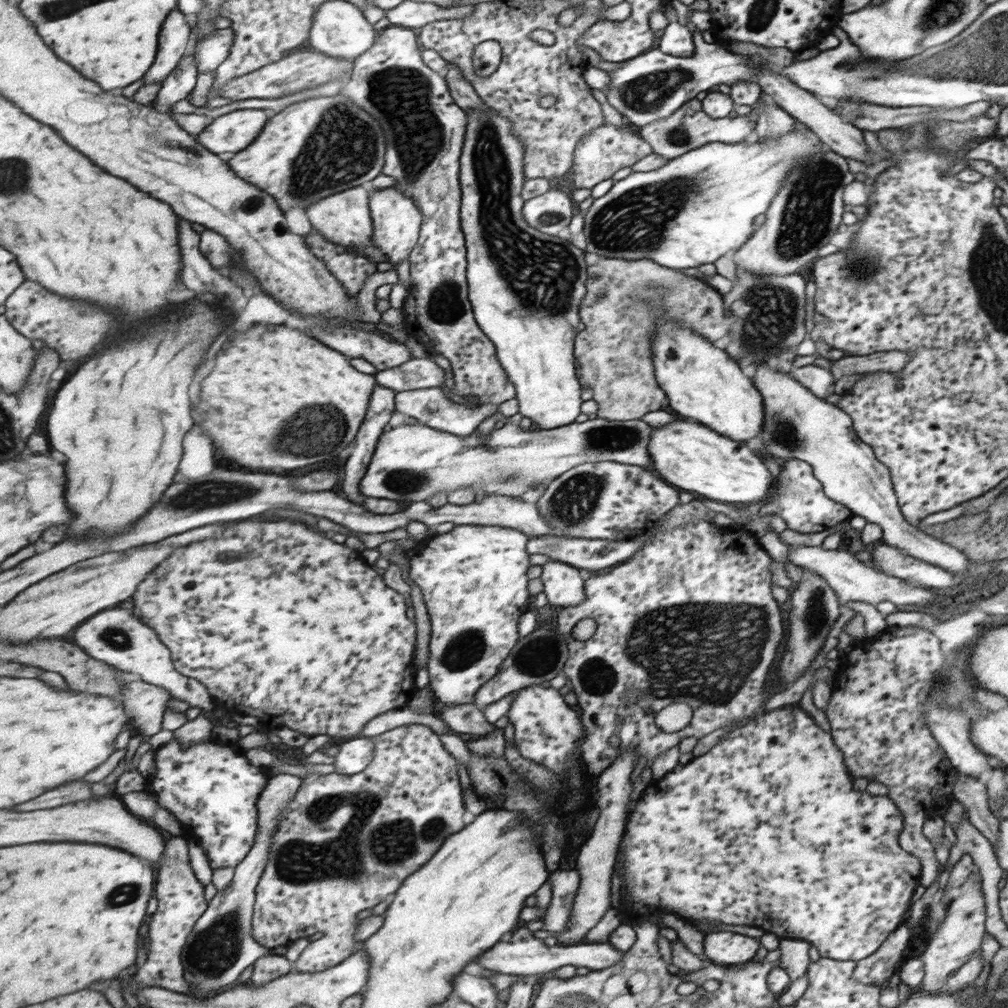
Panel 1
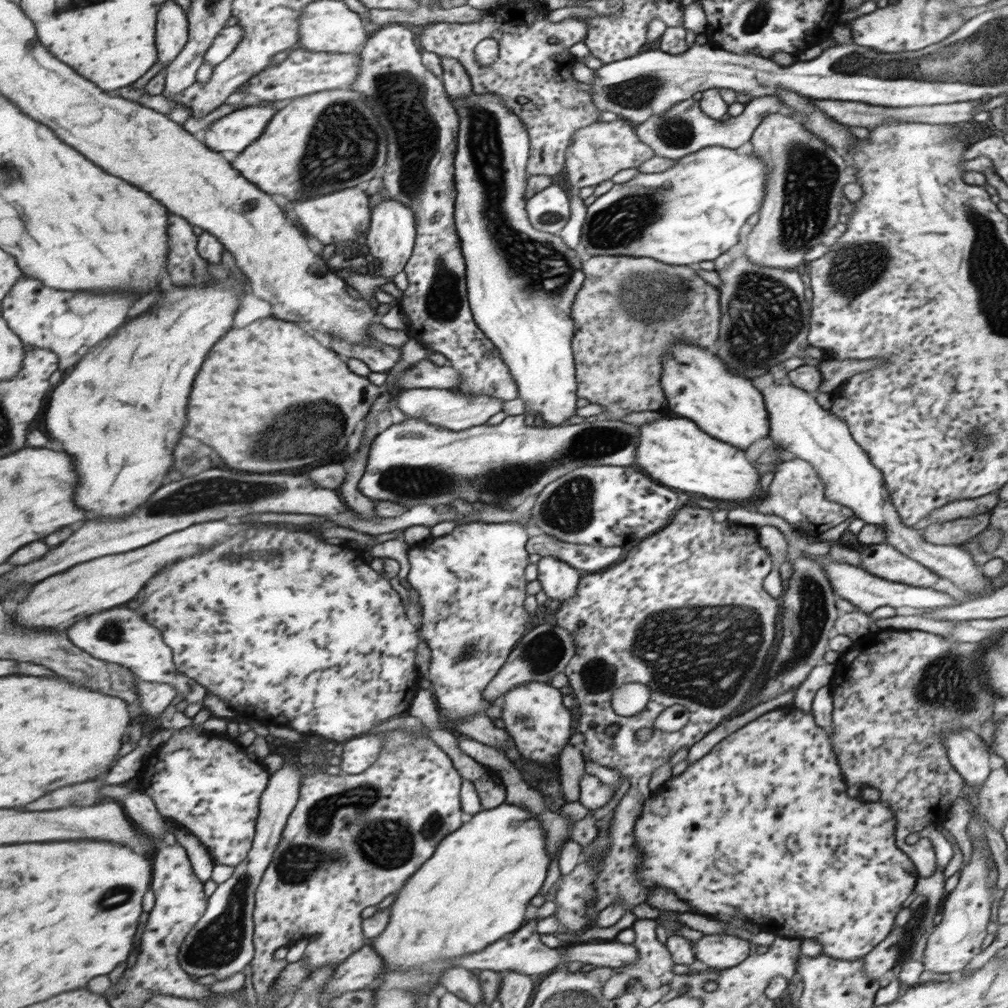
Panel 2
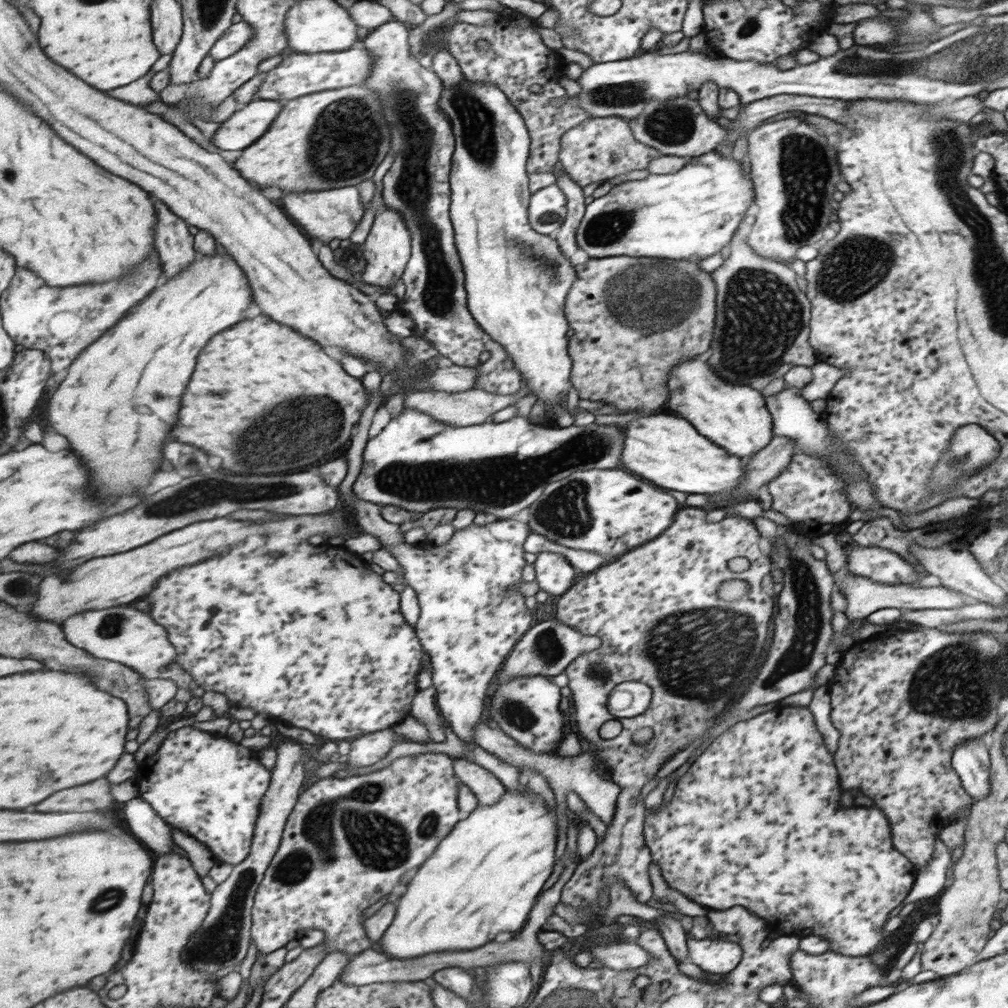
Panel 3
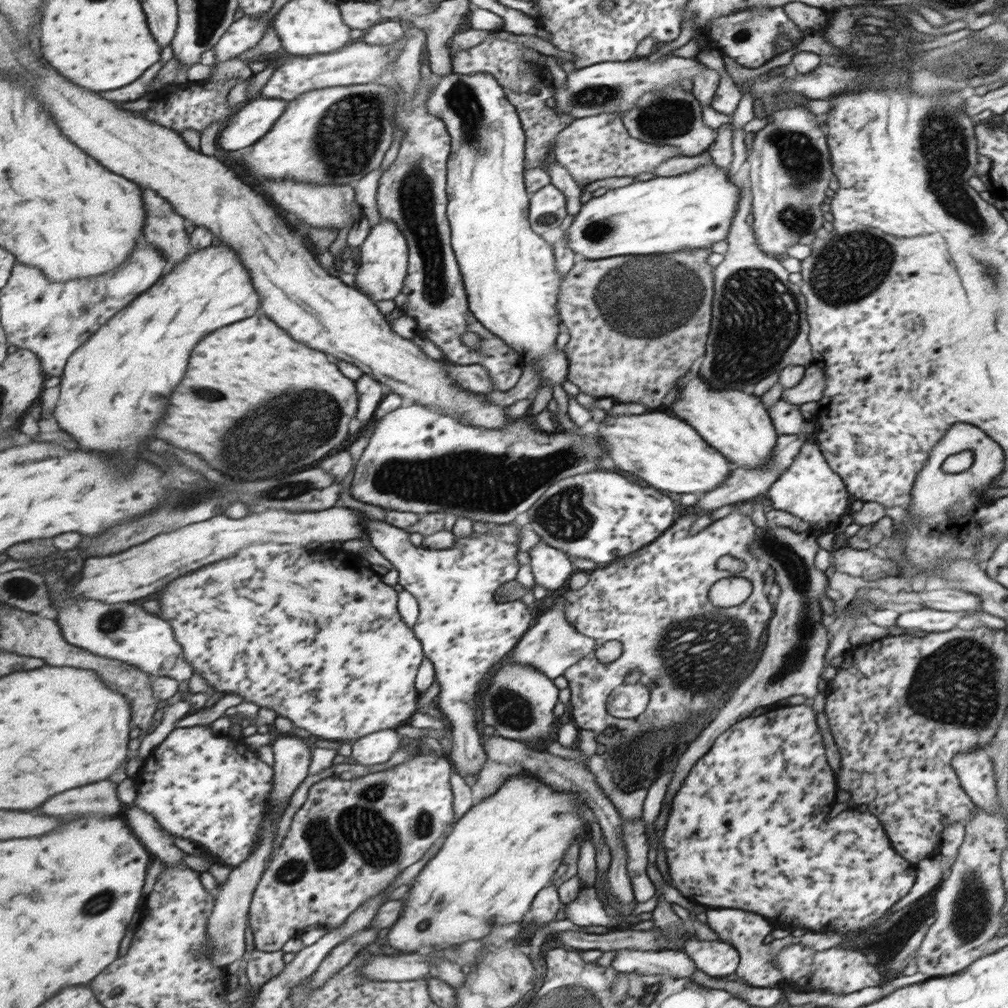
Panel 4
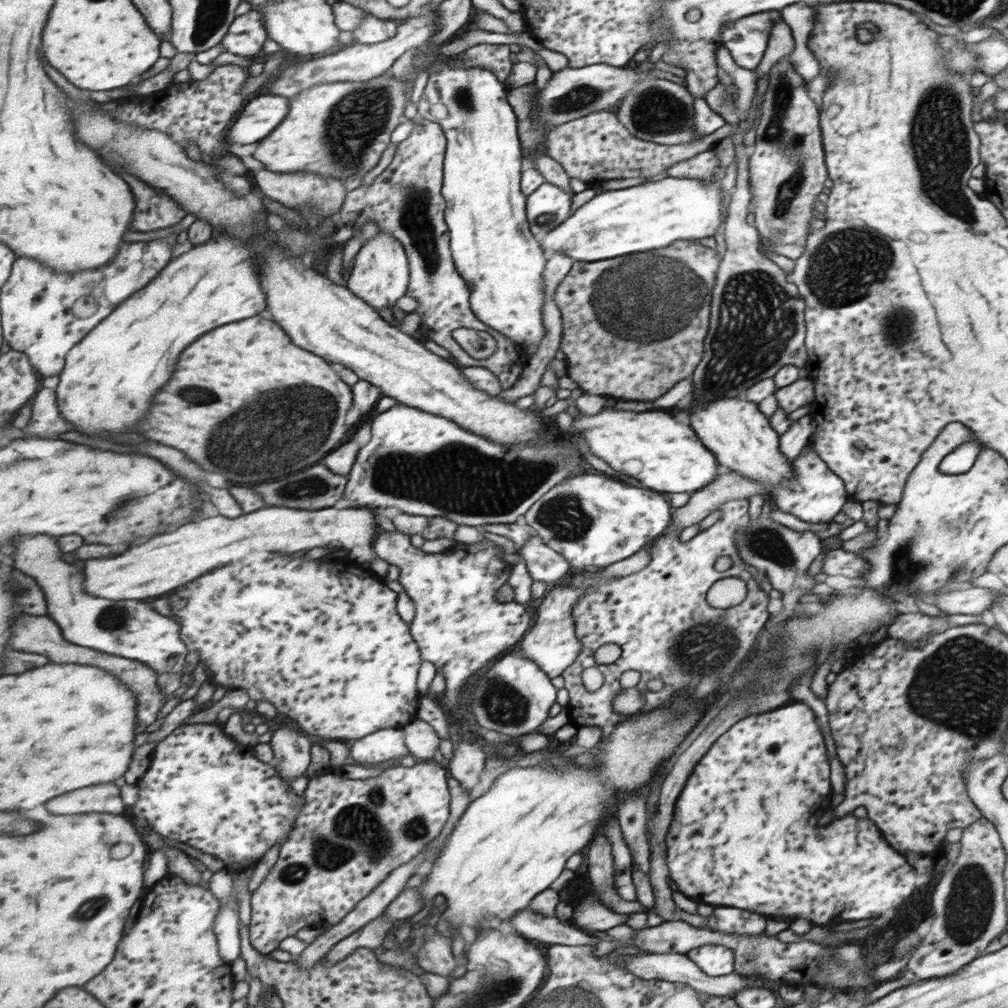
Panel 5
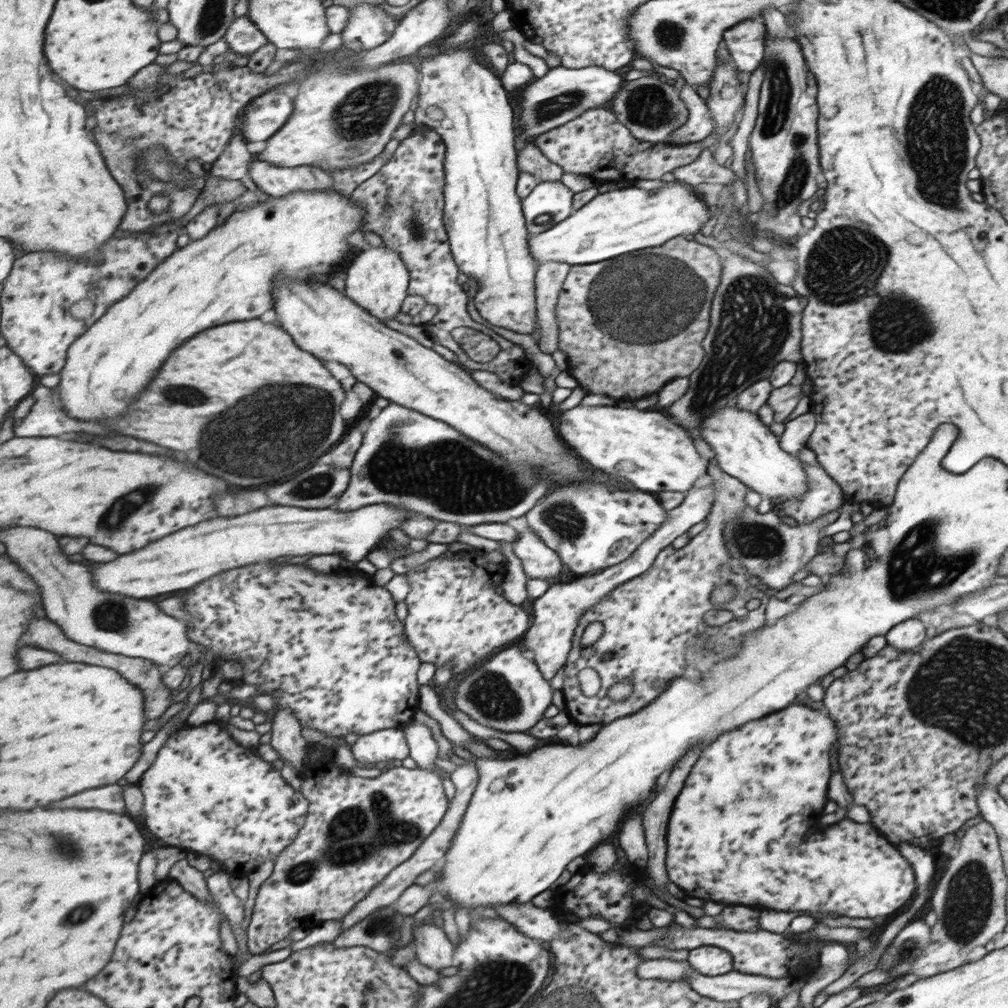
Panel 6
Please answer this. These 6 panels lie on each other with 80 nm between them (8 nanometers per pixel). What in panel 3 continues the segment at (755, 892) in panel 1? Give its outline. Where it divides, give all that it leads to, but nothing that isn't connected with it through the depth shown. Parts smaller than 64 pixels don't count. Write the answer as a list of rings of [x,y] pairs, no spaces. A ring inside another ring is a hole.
[[[787,706],[775,712],[758,713],[745,721],[739,721],[729,726],[723,733],[709,743],[707,750],[703,750],[685,772],[683,780],[676,780],[671,799],[667,804],[653,812],[647,812],[642,835],[645,837],[646,847],[650,849],[650,860],[657,864],[665,884],[677,890],[705,910],[727,911],[732,907],[745,908],[753,912],[753,916],[761,918],[771,933],[780,933],[779,936],[795,936],[801,938],[809,935],[818,936],[829,941],[828,951],[842,953],[843,956],[866,956],[874,951],[875,944],[881,941],[879,930],[887,914],[905,898],[913,884],[916,875],[915,866],[894,848],[891,840],[891,828],[885,813],[874,806],[869,807],[839,807],[839,786],[837,773],[833,768],[833,755],[826,748],[822,733],[813,724],[811,712],[806,707]]]

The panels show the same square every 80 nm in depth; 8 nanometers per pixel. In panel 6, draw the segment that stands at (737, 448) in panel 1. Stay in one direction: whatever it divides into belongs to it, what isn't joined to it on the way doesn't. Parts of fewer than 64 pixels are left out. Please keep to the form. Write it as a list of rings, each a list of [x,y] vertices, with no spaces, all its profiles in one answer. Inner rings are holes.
[[[577,405],[559,413],[559,431],[561,437],[584,459],[588,466],[603,474],[611,474],[629,480],[635,490],[644,492],[661,491],[679,492],[683,494],[693,488],[693,482],[699,476],[706,474],[709,460],[701,459],[695,451],[693,438],[687,435],[687,430],[675,426],[665,416],[659,414],[659,409],[640,411],[638,408],[620,408],[613,405]]]

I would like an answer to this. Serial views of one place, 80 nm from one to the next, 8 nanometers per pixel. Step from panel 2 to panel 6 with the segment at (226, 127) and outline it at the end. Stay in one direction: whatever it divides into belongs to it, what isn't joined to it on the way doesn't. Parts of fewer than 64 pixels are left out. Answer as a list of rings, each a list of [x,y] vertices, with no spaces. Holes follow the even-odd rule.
[[[279,89],[259,96],[246,107],[238,132],[241,132],[248,142],[270,140],[286,126],[294,114],[294,99]]]

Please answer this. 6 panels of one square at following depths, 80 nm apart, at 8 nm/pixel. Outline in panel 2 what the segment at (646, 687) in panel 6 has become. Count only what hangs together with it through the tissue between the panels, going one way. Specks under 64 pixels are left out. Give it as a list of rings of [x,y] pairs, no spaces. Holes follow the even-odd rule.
[[[689,503],[685,504],[683,508],[678,510],[678,514],[674,516],[674,519],[671,520],[665,528],[662,528],[658,534],[651,535],[633,547],[627,548],[627,552],[623,554],[622,558],[617,563],[611,564],[611,566],[605,568],[603,571],[598,571],[597,573],[584,573],[575,596],[561,602],[560,608],[557,612],[557,624],[566,628],[571,634],[573,634],[577,646],[577,656],[570,660],[564,673],[569,677],[570,686],[576,696],[575,704],[580,712],[578,731],[584,735],[583,753],[588,760],[598,762],[607,768],[616,768],[616,770],[619,771],[618,776],[620,776],[620,782],[629,782],[629,786],[631,787],[630,791],[626,792],[621,797],[619,802],[617,802],[616,807],[611,812],[612,819],[608,826],[608,847],[602,854],[602,857],[583,859],[571,874],[568,874],[567,876],[561,875],[557,881],[557,883],[560,884],[560,887],[554,901],[557,906],[559,906],[559,909],[557,909],[557,913],[555,913],[555,918],[559,920],[559,926],[561,926],[565,932],[581,932],[588,927],[592,921],[594,921],[593,915],[601,913],[603,908],[606,908],[609,904],[615,904],[615,901],[621,901],[623,908],[626,908],[627,910],[636,906],[644,905],[648,896],[648,890],[636,873],[638,872],[636,868],[638,868],[638,864],[640,864],[642,854],[635,846],[634,830],[636,819],[639,819],[640,814],[642,814],[642,807],[651,795],[651,791],[647,789],[649,778],[651,778],[653,770],[659,768],[664,762],[669,761],[669,758],[671,758],[681,746],[690,747],[692,744],[695,744],[697,740],[701,740],[701,738],[703,738],[709,730],[713,730],[713,728],[715,728],[725,716],[729,716],[729,714],[736,714],[736,716],[737,714],[741,714],[737,713],[737,710],[741,708],[741,704],[745,702],[745,698],[749,696],[749,692],[753,690],[753,684],[757,682],[755,676],[761,672],[761,668],[763,668],[763,664],[765,664],[763,660],[765,660],[765,656],[767,656],[767,652],[769,652],[769,648],[771,648],[771,644],[773,644],[773,640],[775,640],[777,602],[775,602],[767,592],[763,592],[763,588],[761,588],[761,582],[763,582],[763,578],[769,574],[769,568],[771,568],[771,560],[769,560],[767,552],[765,552],[763,548],[759,548],[759,544],[757,544],[757,534],[755,534],[753,530],[749,530],[747,526],[732,523],[727,519],[722,522],[714,522],[711,514],[712,511],[709,509],[697,507]],[[717,626],[733,626],[733,628],[725,630],[725,632],[717,638]],[[627,683],[641,683],[648,686],[649,698],[647,705],[643,707],[643,710],[637,712],[637,714],[634,714],[633,716],[619,716],[611,710],[610,698],[615,688]],[[675,704],[679,704],[689,711],[687,722],[675,732],[665,732],[664,730],[655,728],[653,726],[655,718],[657,718],[665,708],[669,708],[669,706]],[[611,724],[619,726],[619,729],[617,733],[610,736],[604,733],[603,730]],[[639,728],[650,728],[652,732],[651,738],[645,742],[635,742],[635,736],[633,736],[635,732],[633,732],[633,730],[639,730]]]

